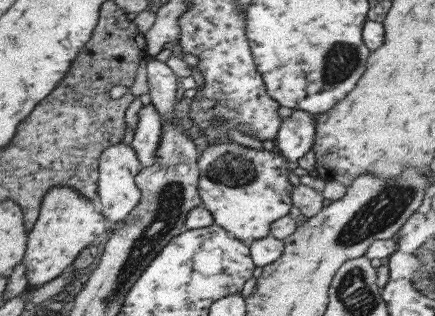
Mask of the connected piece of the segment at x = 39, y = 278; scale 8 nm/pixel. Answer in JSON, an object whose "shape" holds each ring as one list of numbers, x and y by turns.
{"shape":[[53,186,43,196,39,217,26,240,22,262,26,267,29,287,40,287,59,277,71,265,82,249,92,245,99,235,110,229,110,223,95,209,95,204,74,187]]}

